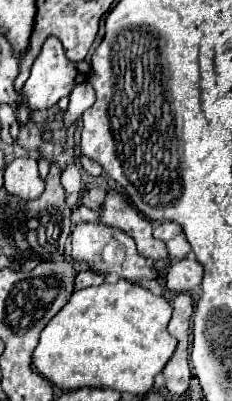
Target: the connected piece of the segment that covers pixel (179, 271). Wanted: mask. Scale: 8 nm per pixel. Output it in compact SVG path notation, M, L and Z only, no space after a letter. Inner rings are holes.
M186 257L170 265L170 271L166 275L166 287L176 293L196 291L202 283L202 275L204 275L202 265L194 257Z

